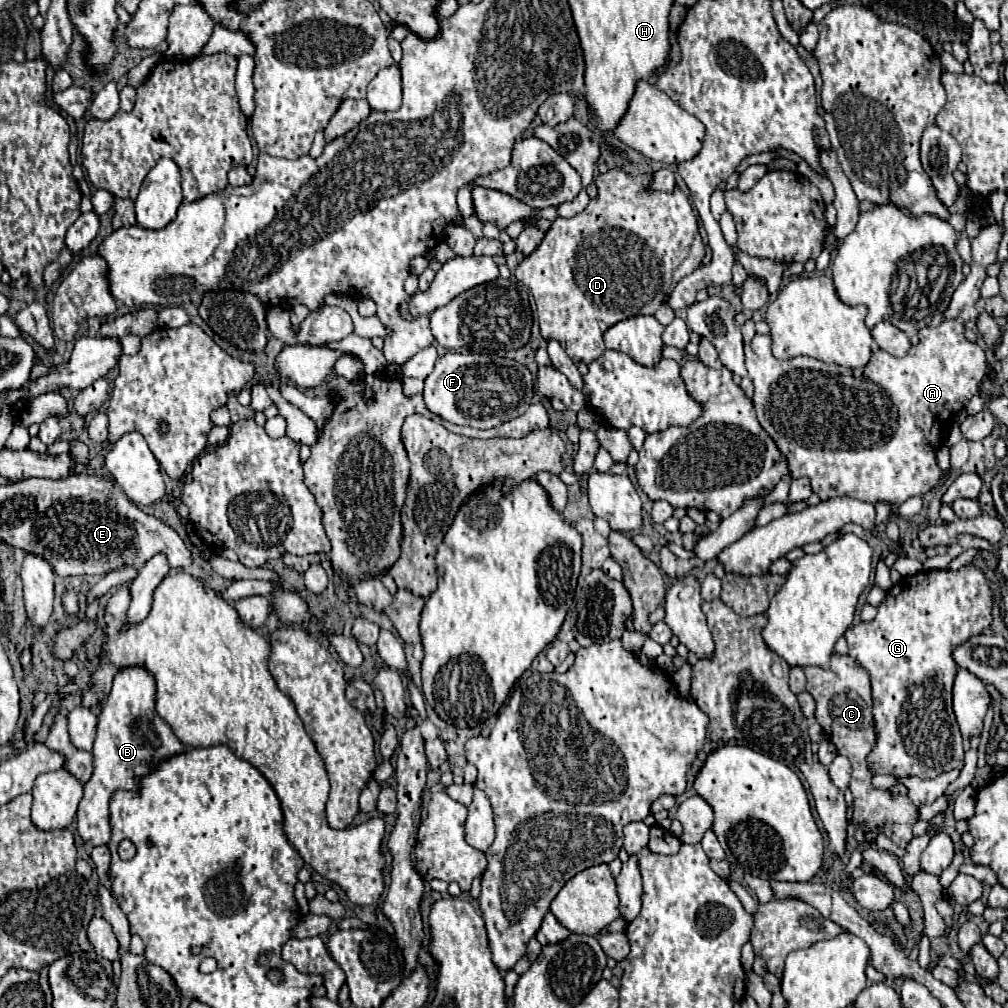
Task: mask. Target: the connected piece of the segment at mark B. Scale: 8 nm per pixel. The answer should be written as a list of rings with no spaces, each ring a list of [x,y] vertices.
[[[124,666],[114,676],[112,690],[106,698],[106,704],[98,716],[98,734],[94,740],[94,774],[84,784],[84,798],[78,806],[78,832],[84,838],[84,842],[92,846],[108,844],[110,840],[110,798],[118,790],[138,790],[138,780],[152,772],[158,764],[170,760],[174,754],[182,754],[186,746],[176,738],[176,734],[170,730],[166,720],[162,720],[154,708],[156,704],[156,682],[150,670],[146,666]]]

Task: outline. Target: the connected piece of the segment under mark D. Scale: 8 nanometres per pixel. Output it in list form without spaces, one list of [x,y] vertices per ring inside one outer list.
[[[608,170],[606,174],[600,174],[596,178],[596,186],[598,186],[598,196],[594,200],[590,200],[590,204],[576,216],[572,218],[556,218],[542,244],[530,254],[526,256],[518,268],[514,270],[516,278],[520,284],[528,286],[530,292],[534,294],[536,298],[536,306],[538,306],[538,320],[540,320],[540,334],[544,340],[556,340],[560,342],[560,346],[566,350],[566,354],[578,364],[578,362],[584,362],[584,364],[590,364],[594,362],[594,358],[600,358],[604,352],[606,352],[606,346],[602,342],[602,336],[604,332],[614,326],[614,322],[622,322],[626,318],[634,318],[634,316],[640,316],[640,314],[654,314],[664,302],[666,298],[670,296],[670,290],[674,290],[676,284],[685,276],[692,274],[704,260],[704,254],[706,254],[706,248],[704,248],[704,242],[698,234],[698,220],[692,212],[692,204],[688,200],[688,196],[682,192],[680,186],[676,186],[672,192],[650,192],[648,186],[650,186],[650,174],[638,174],[638,176],[630,176],[622,170]]]

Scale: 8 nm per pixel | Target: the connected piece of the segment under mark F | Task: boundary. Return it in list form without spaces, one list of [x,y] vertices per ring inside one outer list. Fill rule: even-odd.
[[[446,352],[436,360],[432,374],[424,380],[422,398],[426,408],[440,418],[472,428],[494,428],[522,416],[534,400],[534,380],[526,366],[496,354]]]

